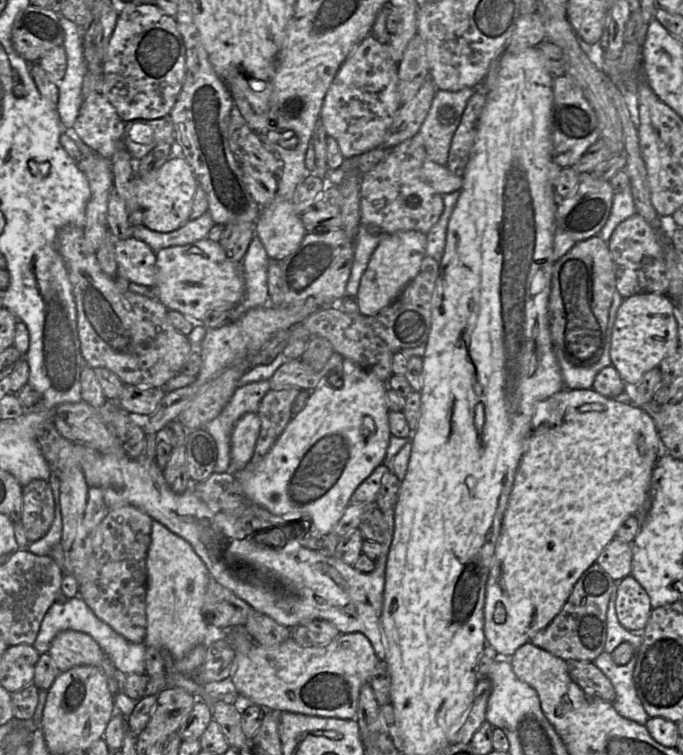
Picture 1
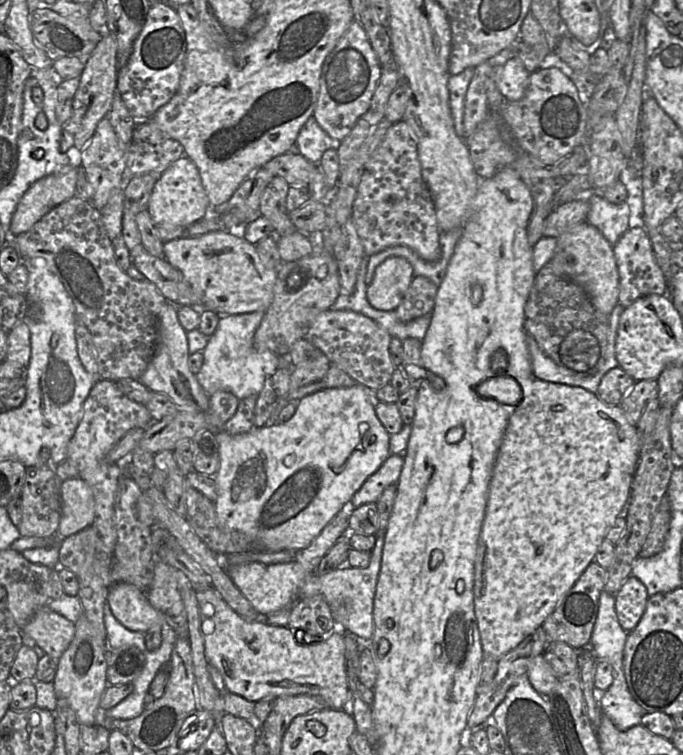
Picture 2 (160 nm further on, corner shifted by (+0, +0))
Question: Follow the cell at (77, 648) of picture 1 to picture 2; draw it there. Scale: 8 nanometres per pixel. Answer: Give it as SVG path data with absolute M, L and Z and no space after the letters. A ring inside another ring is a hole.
M45 606L22 629L22 633L26 640L58 660L75 636L75 624Z

